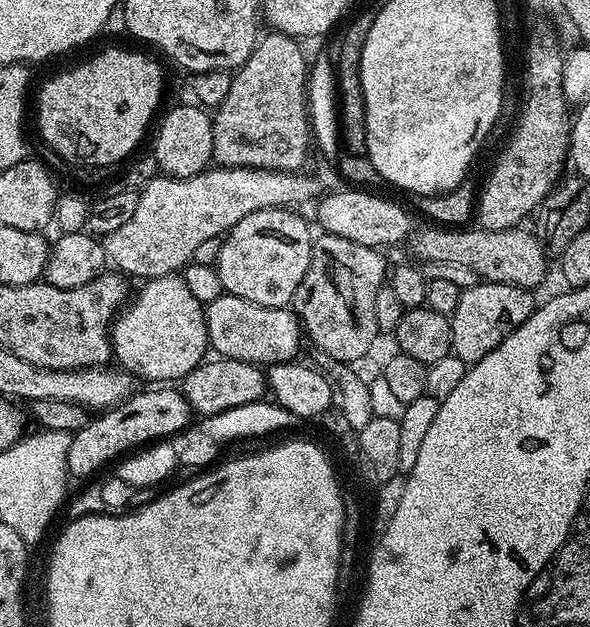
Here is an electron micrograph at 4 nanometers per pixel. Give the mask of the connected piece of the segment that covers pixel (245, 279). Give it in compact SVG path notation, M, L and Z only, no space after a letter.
M286 208L258 210L254 214L246 214L246 218L242 218L242 222L235 224L223 237L214 267L222 278L222 286L227 295L258 302L258 306L282 308L291 305L294 290L298 290L298 282L306 278L306 266L310 266L314 239L314 232L308 229L307 222L298 213Z

